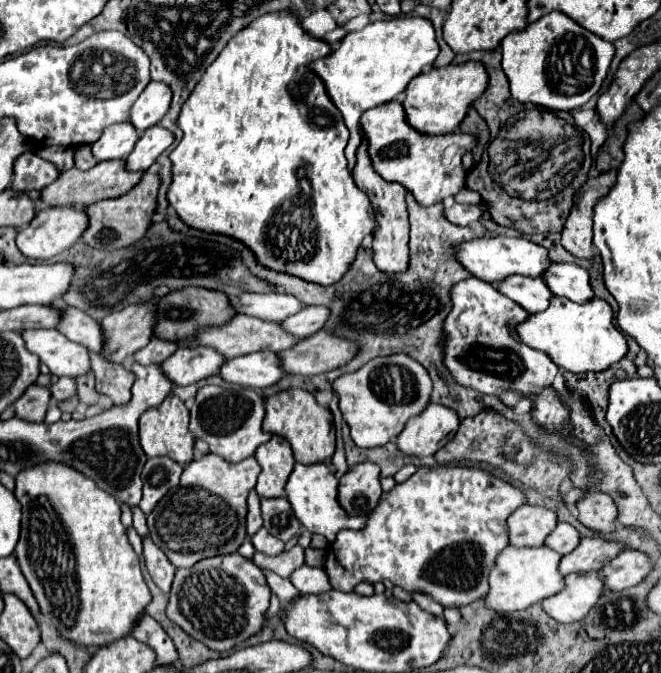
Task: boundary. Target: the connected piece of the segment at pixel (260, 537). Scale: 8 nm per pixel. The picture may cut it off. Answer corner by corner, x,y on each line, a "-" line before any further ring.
262,527
258,533
254,533
252,543
254,543
256,551
266,553
266,555
278,555
278,553
284,551
284,543
282,543
280,539
272,537
264,527

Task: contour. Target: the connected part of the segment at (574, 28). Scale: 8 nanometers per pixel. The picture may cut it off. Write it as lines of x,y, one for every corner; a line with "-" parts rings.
552,11
524,31
508,35
500,49
512,97
552,111
572,111
588,103
600,91
614,59
612,43
588,33
560,11

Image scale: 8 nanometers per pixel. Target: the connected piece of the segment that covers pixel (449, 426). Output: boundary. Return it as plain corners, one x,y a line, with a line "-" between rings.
430,403
420,415
408,419
396,445
408,457
434,455
456,435
458,423
460,421
452,409

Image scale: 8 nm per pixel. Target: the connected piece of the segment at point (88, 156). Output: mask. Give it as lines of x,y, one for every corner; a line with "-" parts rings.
78,145
78,147
74,147
74,163
76,163
76,167
78,167
80,171
88,171
88,169
92,169
98,161
92,157
90,145

